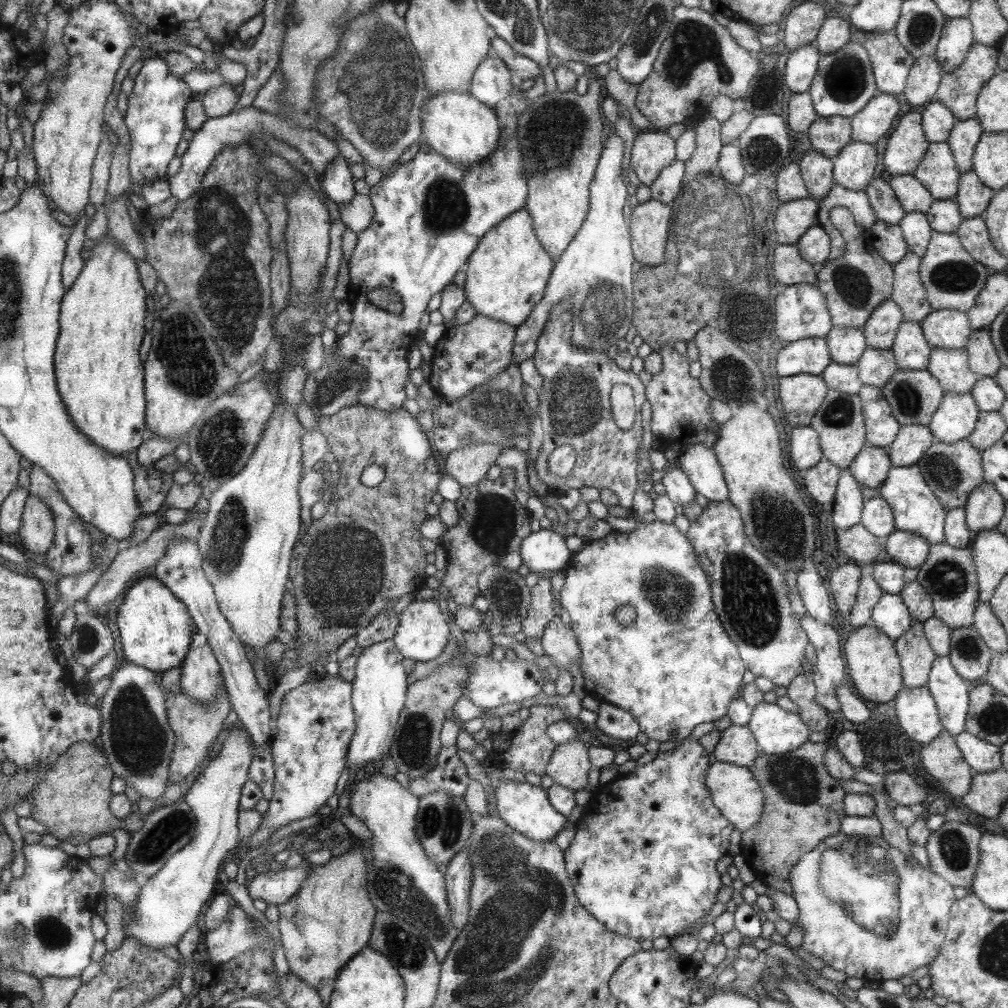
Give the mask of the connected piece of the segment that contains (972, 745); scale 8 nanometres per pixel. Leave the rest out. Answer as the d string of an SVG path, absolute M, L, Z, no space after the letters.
M966 731L955 738L965 761L973 767L975 773L989 773L1001 768L1001 747Z

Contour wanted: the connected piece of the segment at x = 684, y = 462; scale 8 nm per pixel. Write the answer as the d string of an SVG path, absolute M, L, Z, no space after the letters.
M704 443L682 447L675 463L689 476L696 492L709 501L728 501L728 488L715 451Z

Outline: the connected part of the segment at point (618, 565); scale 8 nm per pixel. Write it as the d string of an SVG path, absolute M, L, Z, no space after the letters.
M638 518L637 526L632 532L621 533L612 530L601 539L589 541L582 550L572 555L568 565L569 569L564 571L566 582L560 591L560 603L567 616L567 621L571 629L577 635L577 641L581 645L581 658L579 669L584 677L584 690L586 695L590 695L600 703L607 703L618 706L624 711L628 711L640 723L641 732L649 740L658 740L658 742L677 742L684 741L690 737L692 730L698 724L704 722L714 722L727 715L730 701L736 696L738 686L742 682L742 676L748 668L744 668L744 660L741 658L737 643L724 632L712 604L712 592L710 592L710 580L706 572L702 570L698 562L696 551L688 537L674 523L654 520L646 523Z

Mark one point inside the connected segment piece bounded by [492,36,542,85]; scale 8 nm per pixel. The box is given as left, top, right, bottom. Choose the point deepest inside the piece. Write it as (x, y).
(523, 68)

